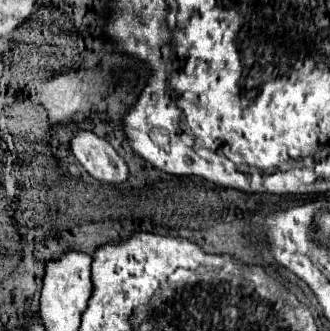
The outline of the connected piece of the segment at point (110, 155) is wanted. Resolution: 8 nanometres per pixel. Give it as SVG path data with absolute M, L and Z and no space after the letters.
M76 128L70 140L72 154L78 162L100 182L120 184L128 178L128 166L118 156L118 152L110 146L108 140L100 138L98 134Z

